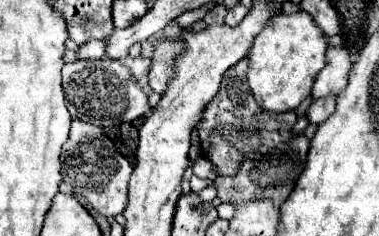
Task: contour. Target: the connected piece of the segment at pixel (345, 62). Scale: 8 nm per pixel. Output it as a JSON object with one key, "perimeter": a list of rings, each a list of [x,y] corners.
{"perimeter":[[[329,45],[327,49],[327,65],[321,69],[321,73],[315,79],[311,97],[323,99],[329,95],[339,95],[341,89],[345,87],[345,79],[351,67],[351,53],[345,47],[333,47]]]}

